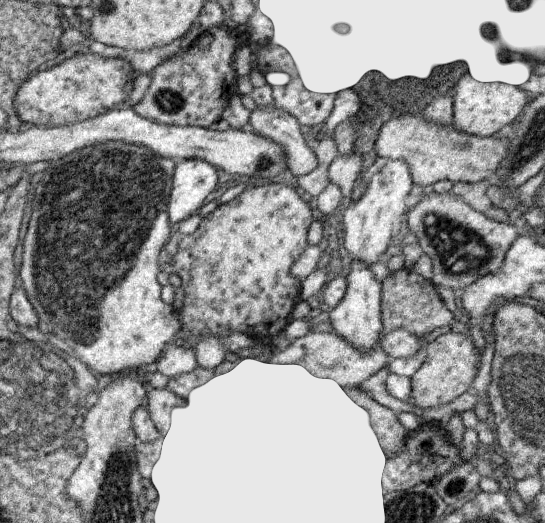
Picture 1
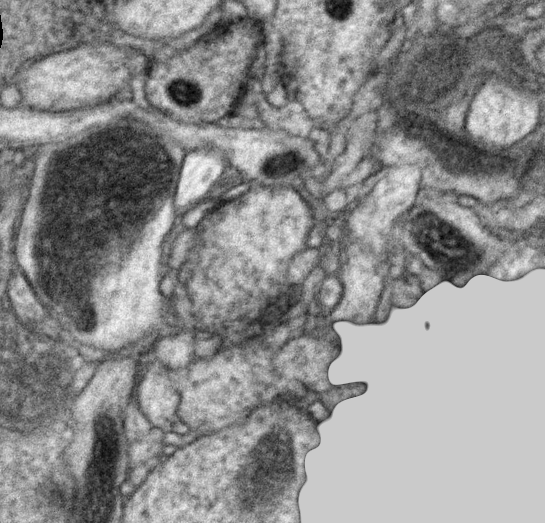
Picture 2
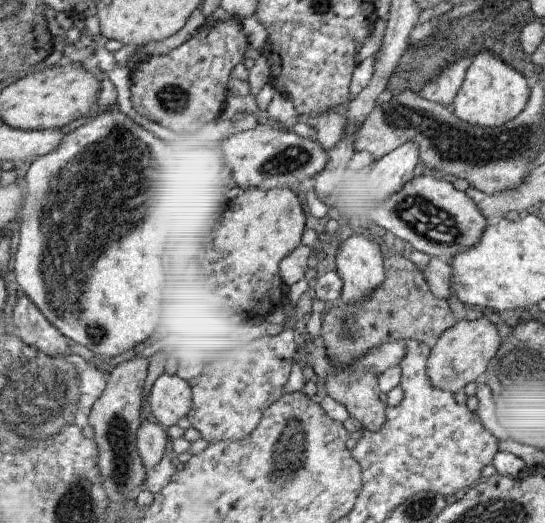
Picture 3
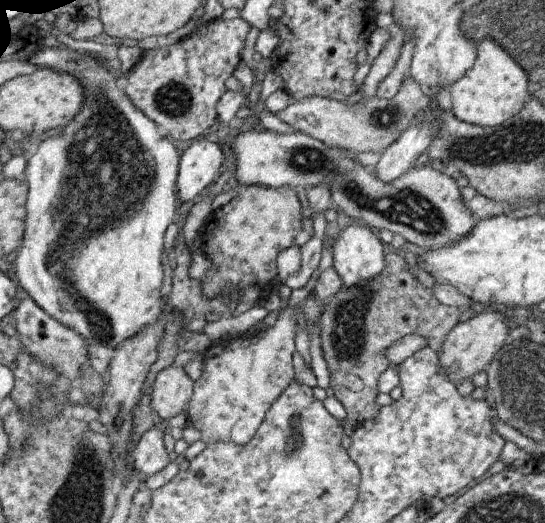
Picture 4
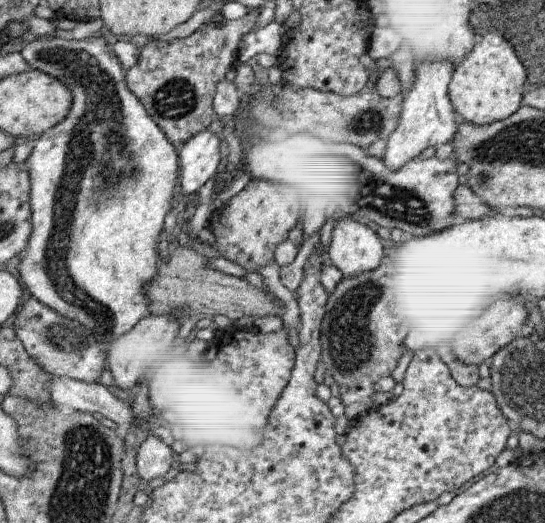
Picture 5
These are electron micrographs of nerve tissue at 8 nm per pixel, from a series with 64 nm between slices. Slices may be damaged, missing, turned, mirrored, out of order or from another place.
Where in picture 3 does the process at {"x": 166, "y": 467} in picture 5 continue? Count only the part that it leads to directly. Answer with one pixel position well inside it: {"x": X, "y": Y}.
{"x": 150, "y": 439}

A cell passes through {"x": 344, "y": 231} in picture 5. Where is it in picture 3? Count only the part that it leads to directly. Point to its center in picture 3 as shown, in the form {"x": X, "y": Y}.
{"x": 359, "y": 263}

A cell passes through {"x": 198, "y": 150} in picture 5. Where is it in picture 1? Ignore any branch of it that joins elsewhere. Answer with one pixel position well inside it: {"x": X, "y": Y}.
{"x": 193, "y": 180}

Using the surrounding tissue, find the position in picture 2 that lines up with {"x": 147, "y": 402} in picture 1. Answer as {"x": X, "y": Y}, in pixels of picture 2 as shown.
{"x": 137, "y": 392}

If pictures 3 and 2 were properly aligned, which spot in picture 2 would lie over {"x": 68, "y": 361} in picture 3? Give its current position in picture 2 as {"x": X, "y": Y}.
{"x": 61, "y": 345}

